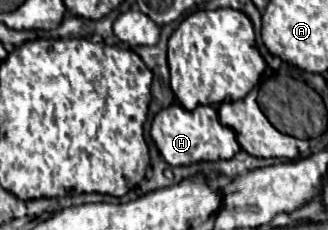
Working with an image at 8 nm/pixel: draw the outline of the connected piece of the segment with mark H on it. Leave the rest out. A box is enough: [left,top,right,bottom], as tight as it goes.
[150,104,240,166]

